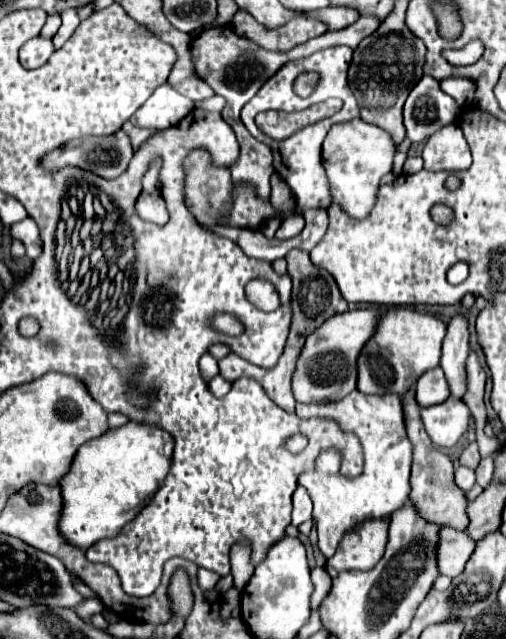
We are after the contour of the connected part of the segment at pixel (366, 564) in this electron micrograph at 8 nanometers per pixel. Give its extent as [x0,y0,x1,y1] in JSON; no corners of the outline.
[327,518,389,572]

